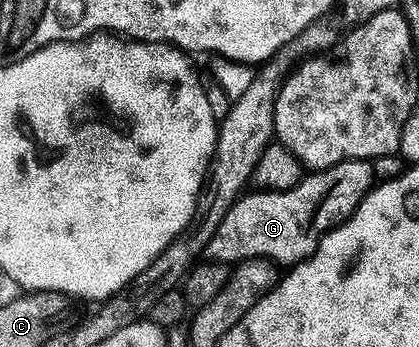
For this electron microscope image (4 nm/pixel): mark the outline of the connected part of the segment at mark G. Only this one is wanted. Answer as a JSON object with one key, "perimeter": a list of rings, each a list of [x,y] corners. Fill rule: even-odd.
{"perimeter":[[[345,160],[331,168],[311,171],[286,192],[269,190],[247,191],[234,201],[233,206],[224,214],[224,222],[216,226],[216,234],[206,244],[205,255],[218,263],[233,266],[244,260],[272,260],[275,265],[293,266],[307,260],[318,249],[322,235],[350,217],[360,206],[367,192],[374,187],[374,166],[368,160]]]}

